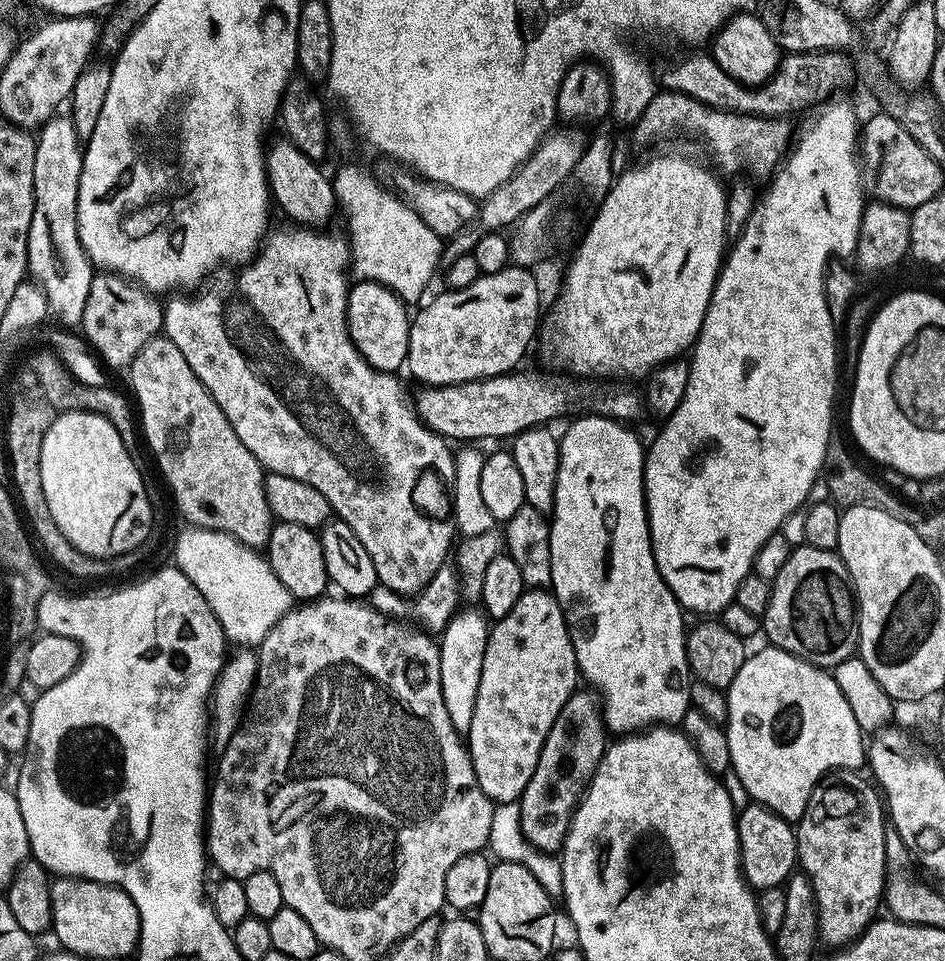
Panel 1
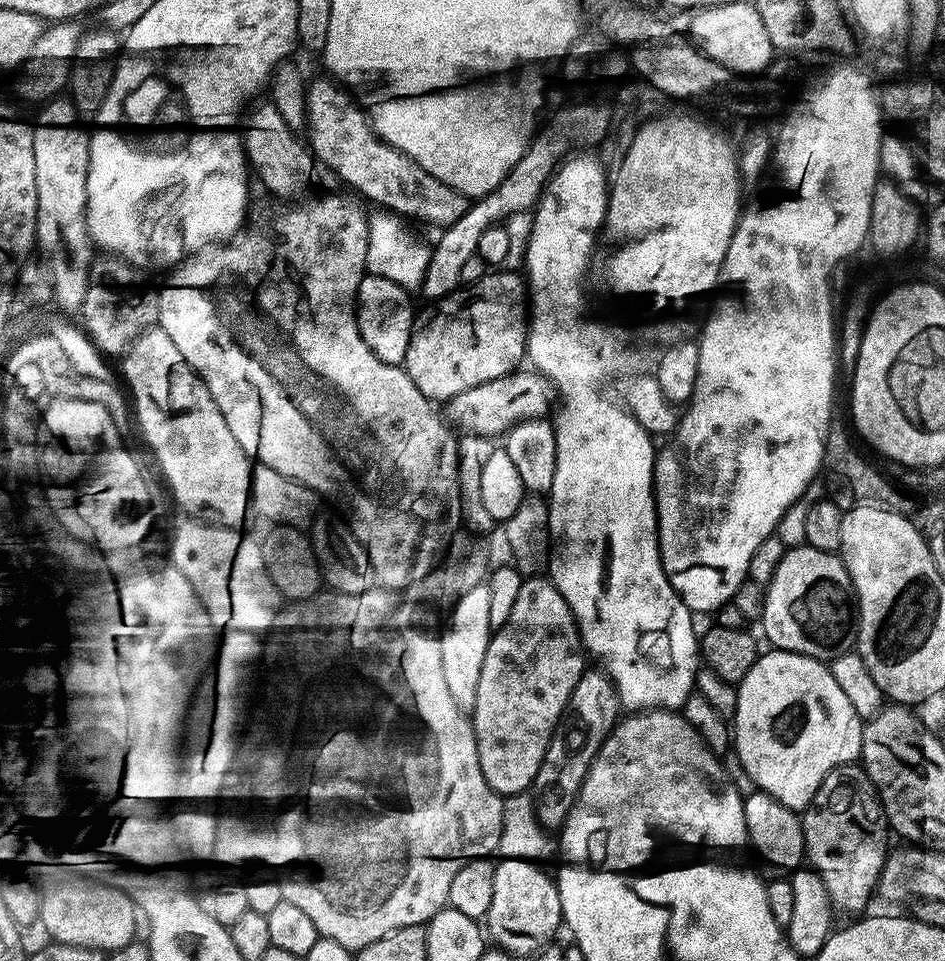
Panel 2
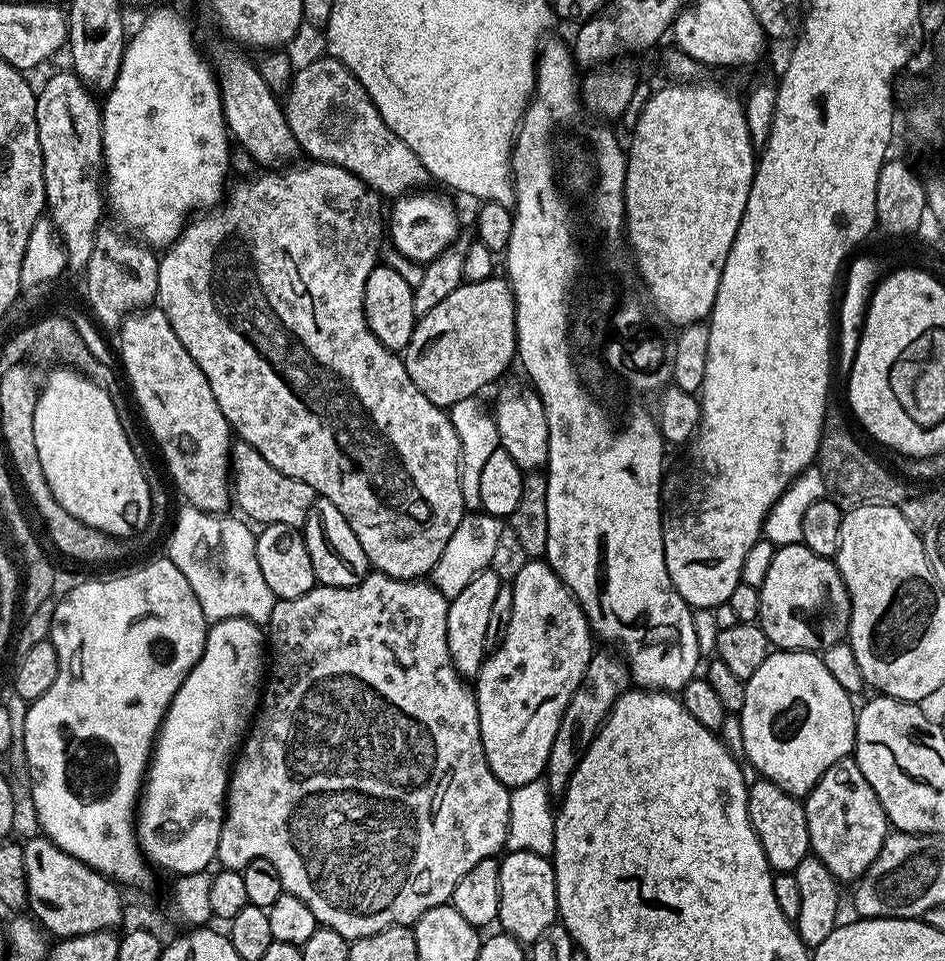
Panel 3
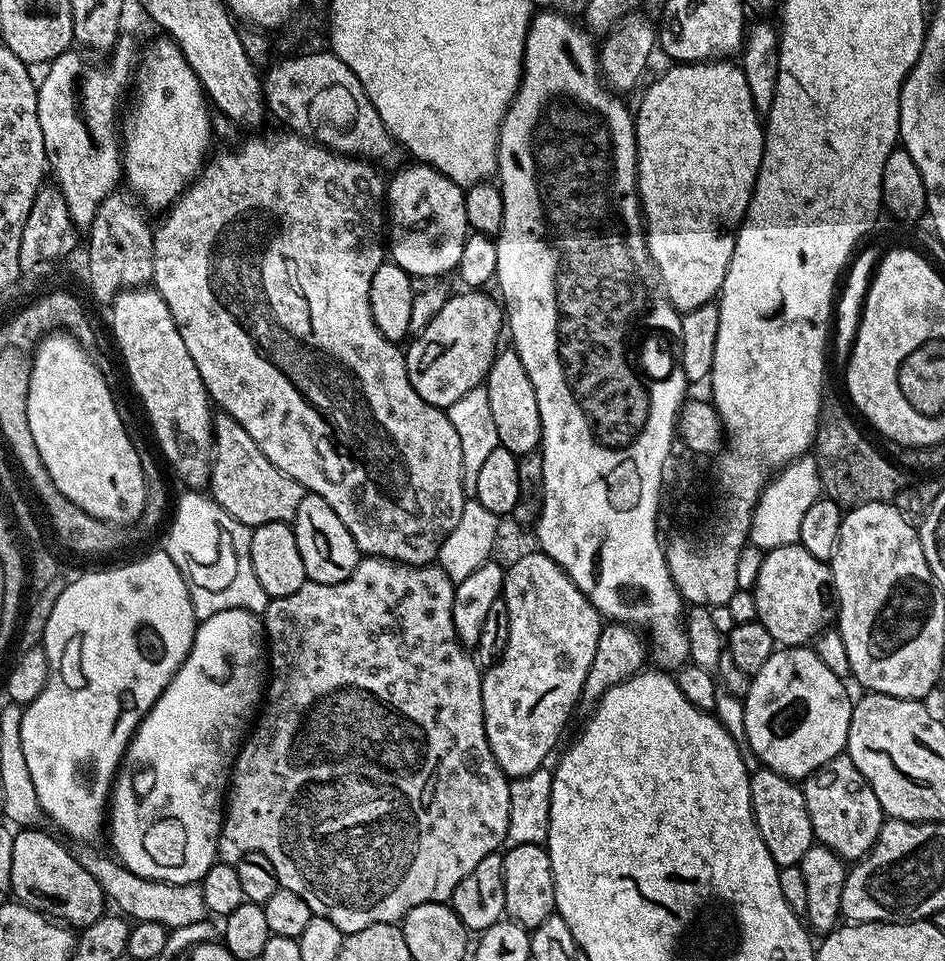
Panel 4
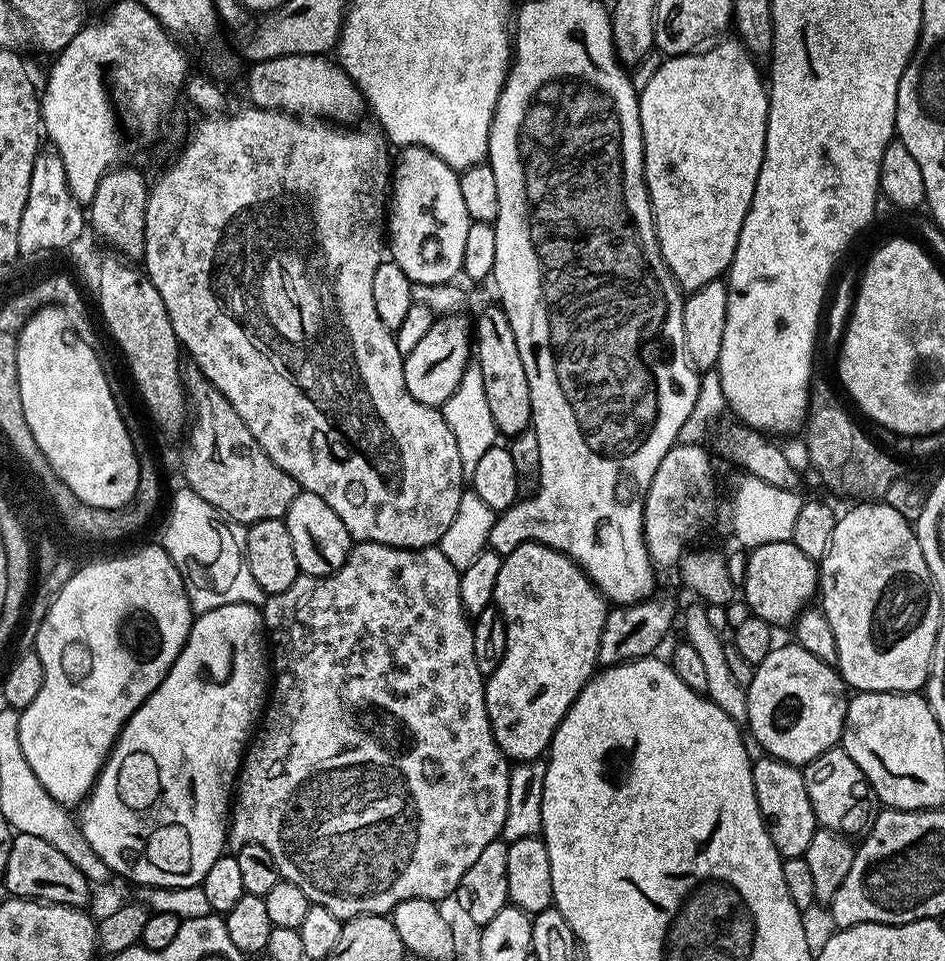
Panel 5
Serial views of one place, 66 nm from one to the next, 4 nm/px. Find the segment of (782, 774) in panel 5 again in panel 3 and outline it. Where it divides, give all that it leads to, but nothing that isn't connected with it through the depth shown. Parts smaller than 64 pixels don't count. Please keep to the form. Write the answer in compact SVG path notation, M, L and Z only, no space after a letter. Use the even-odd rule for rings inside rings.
M757 778L748 784L748 813L758 842L766 854L768 865L772 867L773 873L795 873L798 862L802 862L802 858L810 855L810 830L806 826L803 803L786 790L779 788L774 781Z

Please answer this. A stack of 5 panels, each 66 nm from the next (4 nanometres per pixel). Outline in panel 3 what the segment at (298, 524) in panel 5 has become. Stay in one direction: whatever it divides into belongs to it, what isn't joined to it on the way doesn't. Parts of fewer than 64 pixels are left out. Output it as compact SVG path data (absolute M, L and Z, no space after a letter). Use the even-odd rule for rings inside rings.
M323 498L315 500L310 506L310 512L306 514L306 522L302 531L306 550L310 550L310 562L314 565L317 585L326 588L349 588L362 582L368 575L370 565L366 558L366 550L362 550L362 542L358 542L354 530L350 530L350 522L346 522L346 518L342 518L342 510L338 510L338 506L334 506L334 502Z

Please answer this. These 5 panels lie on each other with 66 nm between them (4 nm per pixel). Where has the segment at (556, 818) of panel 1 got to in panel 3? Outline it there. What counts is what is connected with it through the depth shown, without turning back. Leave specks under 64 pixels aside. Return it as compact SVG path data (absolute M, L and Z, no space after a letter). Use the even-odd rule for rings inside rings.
M593 651L586 666L586 674L582 674L582 682L578 690L574 690L562 714L562 722L558 722L558 734L554 734L554 746L550 746L550 758L546 769L546 783L553 797L563 797L578 762L584 757L584 751L590 746L590 742L594 742L616 699L629 687L628 665L623 655L612 652Z

